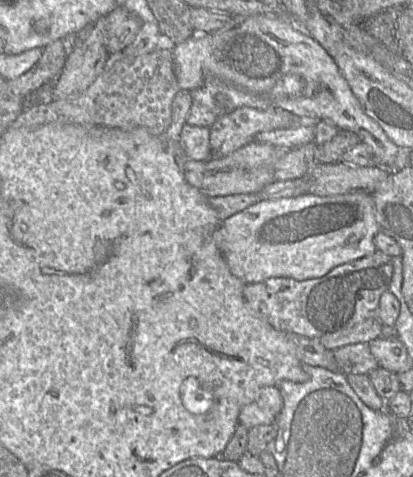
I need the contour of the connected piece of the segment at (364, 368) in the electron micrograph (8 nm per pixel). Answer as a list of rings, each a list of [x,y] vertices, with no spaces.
[[[357,343],[334,350],[334,358],[339,372],[347,374],[367,374],[378,368],[378,363],[372,355],[368,343]]]

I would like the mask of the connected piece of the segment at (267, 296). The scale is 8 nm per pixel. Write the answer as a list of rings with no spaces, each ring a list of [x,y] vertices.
[[[375,250],[369,256],[339,265],[319,278],[299,281],[274,277],[259,283],[246,284],[243,288],[243,297],[251,313],[273,328],[287,334],[319,339],[326,334],[352,328],[369,318],[378,318],[380,297],[388,290],[392,277],[393,257]]]

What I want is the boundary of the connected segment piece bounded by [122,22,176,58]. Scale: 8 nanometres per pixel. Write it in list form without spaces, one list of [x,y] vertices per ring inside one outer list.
[[[145,22],[135,40],[122,51],[126,57],[136,58],[157,50],[173,50],[175,45],[171,38],[161,32],[157,22]]]

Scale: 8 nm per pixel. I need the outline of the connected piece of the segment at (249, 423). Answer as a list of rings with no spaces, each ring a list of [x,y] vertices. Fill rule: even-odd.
[[[266,386],[259,390],[253,402],[240,410],[238,420],[248,429],[273,424],[282,407],[283,399],[277,386]]]

